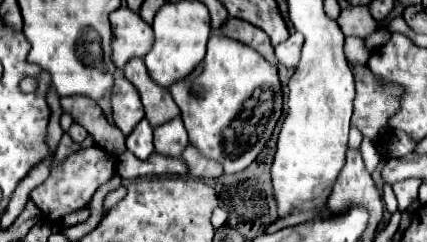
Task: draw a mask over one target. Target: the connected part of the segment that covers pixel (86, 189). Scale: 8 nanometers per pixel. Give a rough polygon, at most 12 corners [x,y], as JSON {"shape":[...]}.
{"shape":[[101,147],[67,157],[31,191],[45,219],[89,205],[115,175]]}

